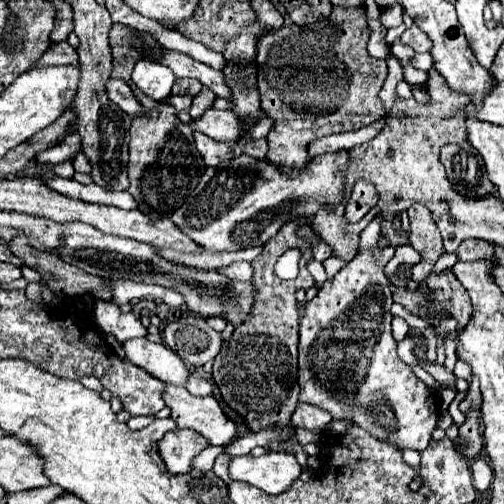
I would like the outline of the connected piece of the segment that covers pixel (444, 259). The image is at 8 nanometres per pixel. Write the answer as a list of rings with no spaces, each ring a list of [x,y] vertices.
[[[443,253],[439,259],[437,259],[437,263],[433,265],[433,273],[443,273],[449,265],[453,265],[457,261],[457,255],[455,253]]]

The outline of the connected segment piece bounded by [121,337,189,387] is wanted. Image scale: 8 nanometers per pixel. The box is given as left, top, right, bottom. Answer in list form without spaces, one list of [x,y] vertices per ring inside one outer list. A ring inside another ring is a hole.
[[[143,337],[143,339],[123,341],[121,347],[129,363],[135,363],[137,367],[145,369],[163,383],[185,387],[189,377],[187,365],[163,343],[153,343]]]

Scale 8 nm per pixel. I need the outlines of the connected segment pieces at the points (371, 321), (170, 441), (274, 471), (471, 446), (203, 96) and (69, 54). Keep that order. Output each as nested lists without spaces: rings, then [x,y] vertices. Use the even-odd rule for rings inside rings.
[[[375,217],[373,223],[361,233],[361,251],[351,259],[331,281],[327,281],[315,299],[307,301],[303,317],[299,319],[299,401],[311,403],[327,411],[333,419],[351,421],[381,441],[395,443],[401,449],[423,451],[429,445],[431,433],[437,427],[437,397],[435,393],[419,381],[413,371],[399,359],[397,343],[391,335],[391,289],[383,273],[383,267],[393,257],[393,251],[377,247],[381,219]]]
[[[173,429],[157,441],[159,455],[171,475],[183,475],[191,469],[191,461],[209,443],[193,429]]]
[[[265,453],[261,457],[243,455],[231,457],[229,461],[229,477],[233,481],[249,483],[269,495],[283,493],[299,475],[301,467],[291,453]]]
[[[469,409],[465,413],[465,421],[459,427],[459,437],[453,439],[457,449],[465,455],[467,461],[479,457],[483,451],[483,435],[481,435],[481,415],[475,409]]]
[[[203,87],[203,89],[193,97],[189,115],[191,115],[193,119],[199,119],[207,109],[211,109],[211,101],[213,101],[213,99],[215,99],[215,93],[213,93],[209,87]]]
[[[55,43],[51,45],[45,55],[39,57],[37,67],[53,67],[53,65],[69,65],[69,63],[77,63],[77,51],[69,45],[69,43]]]

